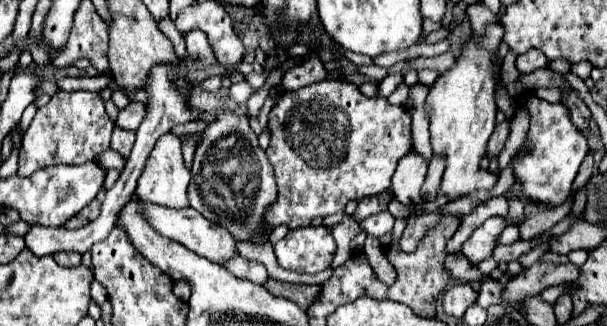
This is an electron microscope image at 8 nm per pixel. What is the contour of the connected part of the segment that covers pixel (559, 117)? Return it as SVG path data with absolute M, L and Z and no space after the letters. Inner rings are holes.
M533 95L523 97L521 103L531 113L531 129L527 133L527 141L533 145L533 151L519 153L513 159L517 183L521 185L521 191L527 197L557 207L567 199L567 193L571 191L571 183L579 171L579 165L583 163L585 155L589 153L587 137L571 123L571 119L567 117L565 105L547 103Z

